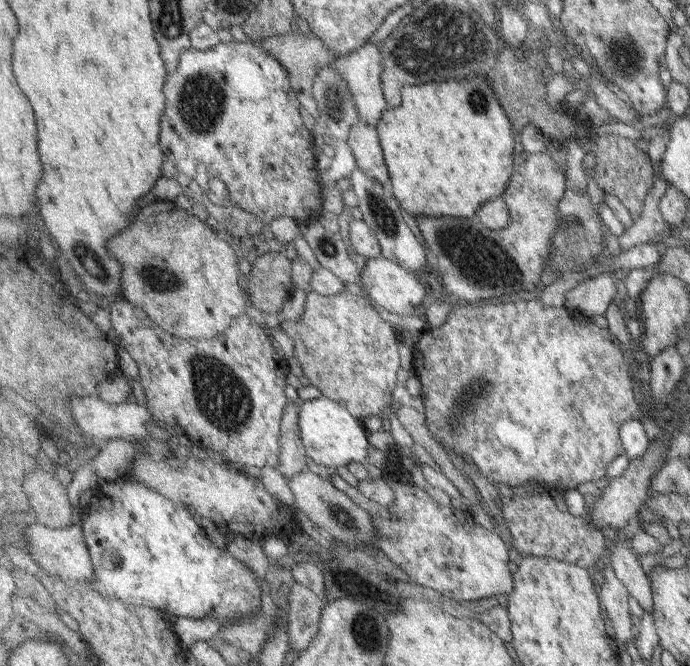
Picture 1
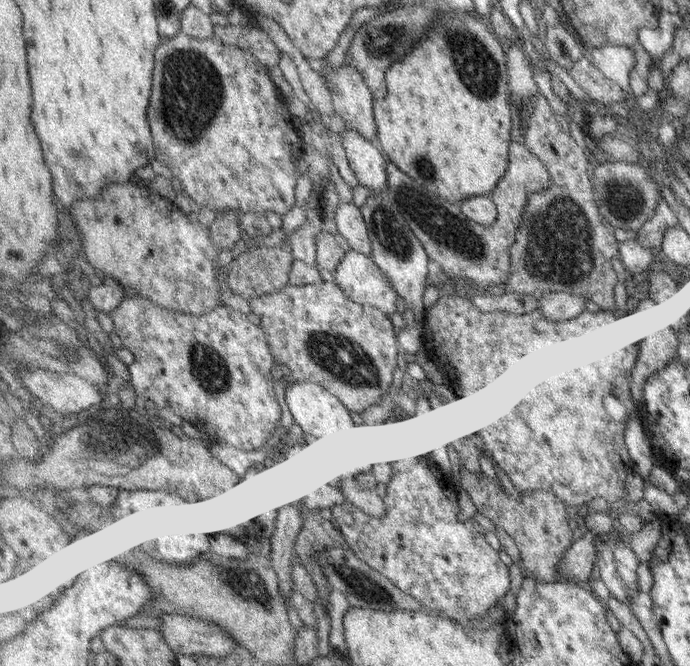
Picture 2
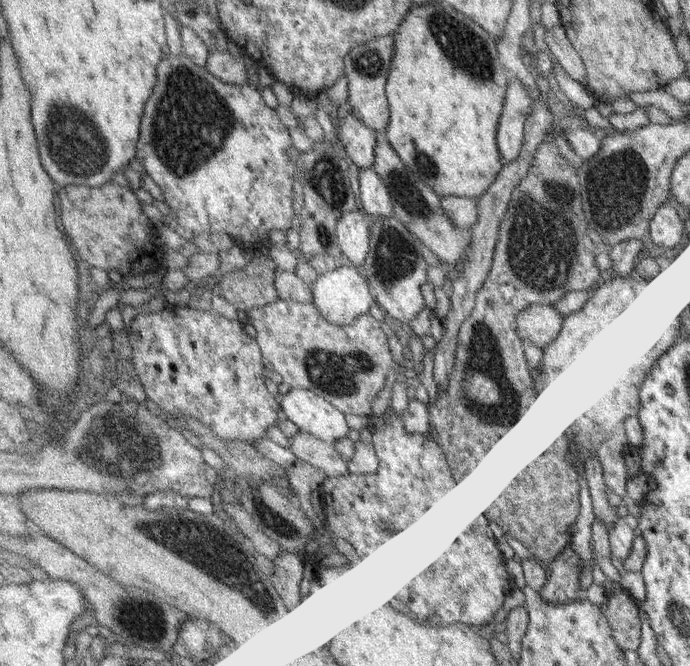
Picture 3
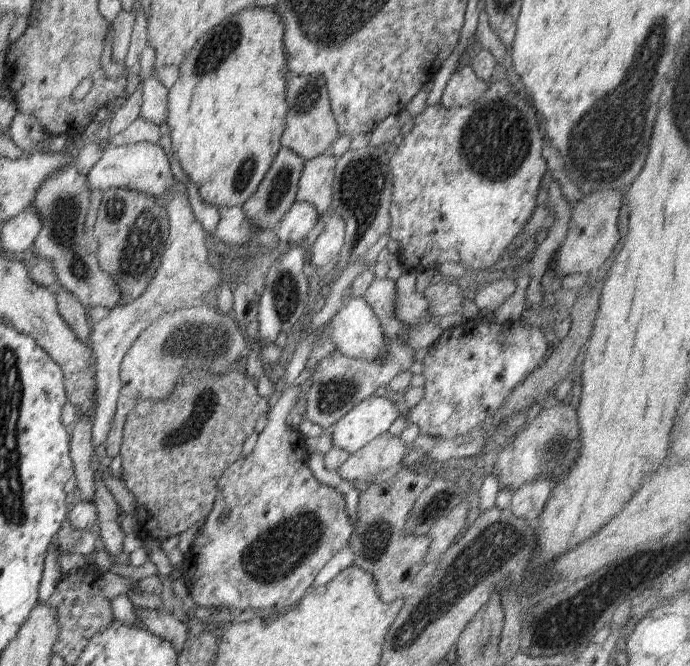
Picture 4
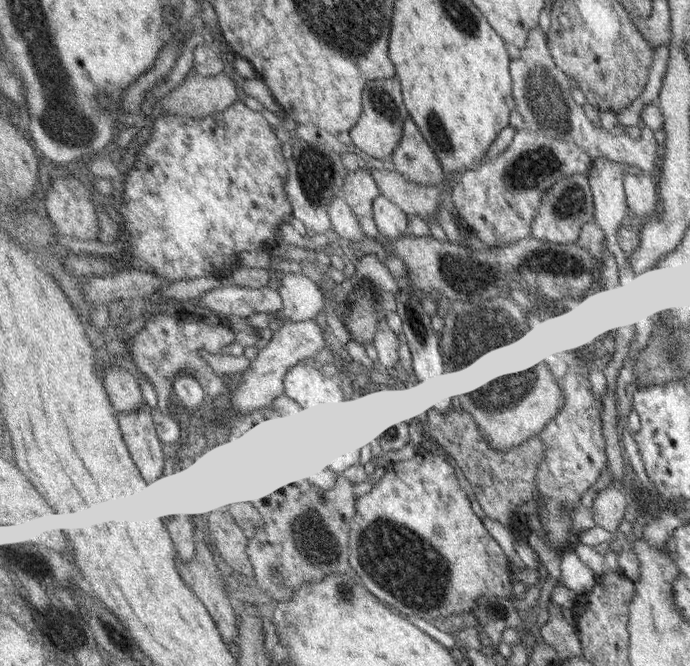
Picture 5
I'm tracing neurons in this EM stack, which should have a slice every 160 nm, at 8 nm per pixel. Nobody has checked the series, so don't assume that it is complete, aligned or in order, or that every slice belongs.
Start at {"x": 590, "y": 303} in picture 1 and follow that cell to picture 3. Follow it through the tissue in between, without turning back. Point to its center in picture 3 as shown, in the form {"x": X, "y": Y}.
{"x": 540, "y": 327}

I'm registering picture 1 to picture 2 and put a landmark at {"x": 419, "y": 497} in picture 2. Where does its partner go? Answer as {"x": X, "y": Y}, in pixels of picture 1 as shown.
{"x": 411, "y": 481}

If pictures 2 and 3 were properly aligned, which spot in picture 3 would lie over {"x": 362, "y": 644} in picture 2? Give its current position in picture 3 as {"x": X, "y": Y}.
{"x": 372, "y": 649}

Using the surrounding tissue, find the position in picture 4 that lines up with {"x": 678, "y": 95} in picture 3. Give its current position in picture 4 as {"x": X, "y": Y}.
{"x": 3, "y": 105}

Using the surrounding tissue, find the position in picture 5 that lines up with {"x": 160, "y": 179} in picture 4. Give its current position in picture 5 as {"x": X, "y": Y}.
{"x": 520, "y": 154}

